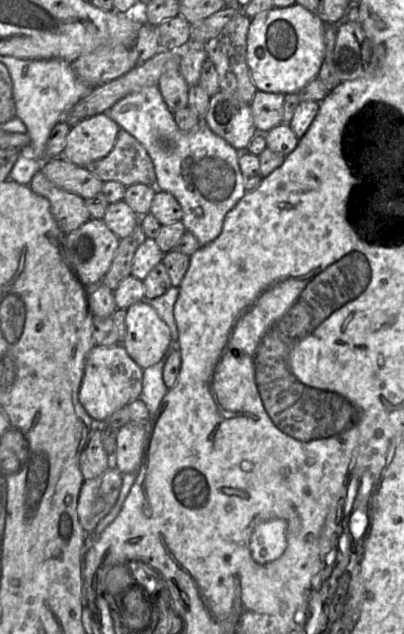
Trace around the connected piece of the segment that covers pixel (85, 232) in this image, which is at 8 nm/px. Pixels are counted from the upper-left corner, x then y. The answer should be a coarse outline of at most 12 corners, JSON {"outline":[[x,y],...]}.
{"outline":[[103,219],[66,234],[87,288],[101,283],[120,239]]}

